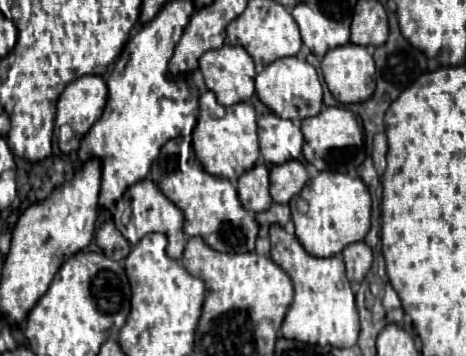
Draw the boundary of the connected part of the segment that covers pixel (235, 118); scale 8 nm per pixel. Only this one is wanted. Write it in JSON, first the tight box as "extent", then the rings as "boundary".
{"extent":[192,91,260,181],"boundary":[[[212,91],[200,95],[200,115],[192,131],[192,147],[202,167],[216,177],[236,181],[242,173],[250,171],[260,161],[258,133],[256,133],[256,111],[250,103],[238,103],[224,107],[216,101]]]}

